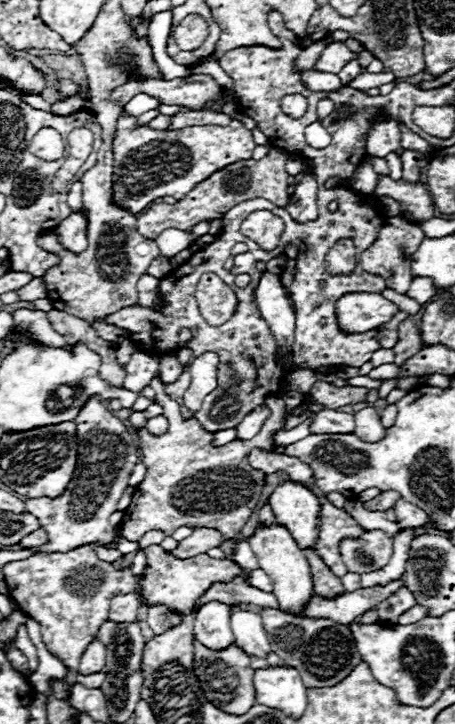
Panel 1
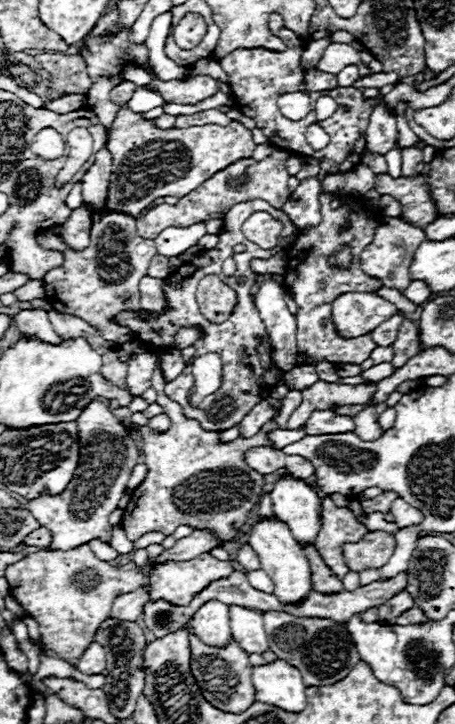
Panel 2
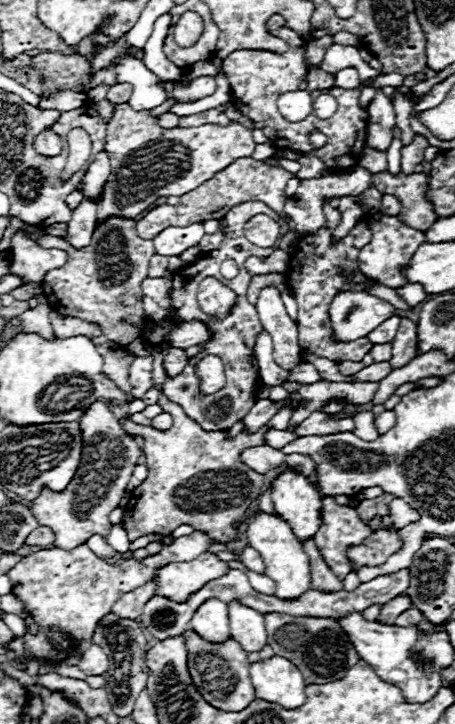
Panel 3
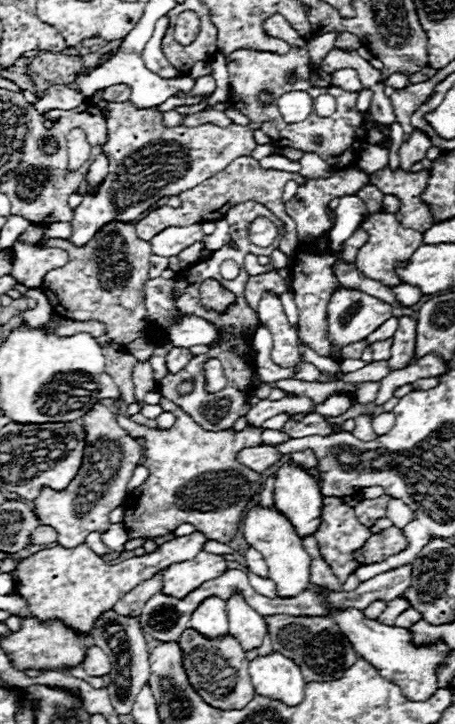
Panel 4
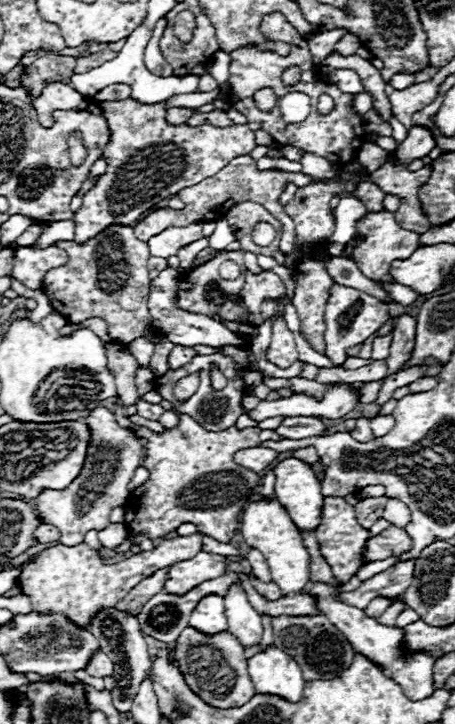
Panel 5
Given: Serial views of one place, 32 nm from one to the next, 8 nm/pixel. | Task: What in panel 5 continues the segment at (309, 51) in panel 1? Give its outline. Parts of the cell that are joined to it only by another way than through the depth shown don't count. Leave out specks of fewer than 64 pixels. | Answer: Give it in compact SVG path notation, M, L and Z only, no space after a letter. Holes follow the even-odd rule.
M330 30L330 32L320 32L320 34L312 34L308 38L308 50L312 54L314 64L320 64L332 50L334 44L346 34L346 30Z

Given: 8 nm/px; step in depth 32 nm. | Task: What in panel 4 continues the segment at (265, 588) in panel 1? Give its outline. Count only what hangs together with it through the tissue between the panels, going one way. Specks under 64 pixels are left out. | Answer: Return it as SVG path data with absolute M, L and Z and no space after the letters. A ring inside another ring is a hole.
M248 572L248 578L250 578L250 584L256 592L260 594L266 594L266 596L276 596L276 584L270 580L270 578L262 578L262 576L256 576L254 572Z

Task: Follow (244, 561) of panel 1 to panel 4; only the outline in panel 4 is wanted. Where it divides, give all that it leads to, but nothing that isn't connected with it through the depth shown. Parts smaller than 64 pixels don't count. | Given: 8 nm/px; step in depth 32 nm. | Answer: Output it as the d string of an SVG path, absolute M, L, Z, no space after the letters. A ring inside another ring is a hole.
M248 548L248 550L246 550L244 560L246 560L246 564L248 564L248 570L252 570L254 574L258 574L258 576L268 576L266 562L264 562L262 554L258 554L254 548Z

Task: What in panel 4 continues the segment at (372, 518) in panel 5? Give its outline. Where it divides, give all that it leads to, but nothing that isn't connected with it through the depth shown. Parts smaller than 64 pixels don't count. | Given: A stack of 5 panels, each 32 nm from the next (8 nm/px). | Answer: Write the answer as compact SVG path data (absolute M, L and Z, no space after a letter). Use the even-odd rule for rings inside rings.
M384 494L380 498L374 498L374 500L362 500L358 502L354 508L358 512L358 520L362 520L362 524L366 524L368 528L378 520L378 518L384 518L386 516L386 504L390 502L392 496Z

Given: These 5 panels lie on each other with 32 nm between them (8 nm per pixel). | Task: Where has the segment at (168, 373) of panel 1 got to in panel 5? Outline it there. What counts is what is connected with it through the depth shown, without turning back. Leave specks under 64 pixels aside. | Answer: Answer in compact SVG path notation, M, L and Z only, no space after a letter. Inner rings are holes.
M174 346L172 352L168 354L168 366L172 370L178 370L182 368L184 364L188 364L192 358L196 356L196 352L192 348L182 348L182 346Z

